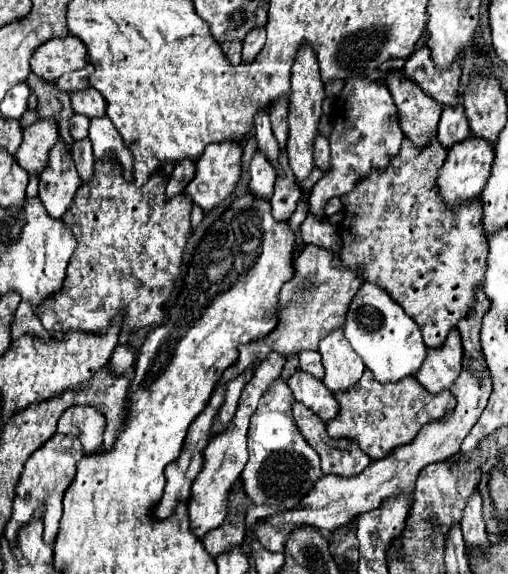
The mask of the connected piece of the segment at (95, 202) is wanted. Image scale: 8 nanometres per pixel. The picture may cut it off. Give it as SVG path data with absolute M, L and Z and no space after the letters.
M111 156L95 160L93 176L87 182L83 182L83 186L77 190L77 196L73 198L67 216L63 216L63 222L71 226L73 236L77 240L77 248L67 264L63 288L57 294L43 300L43 304L39 304L37 308L37 316L47 332L51 332L57 338L63 338L63 328L103 332L109 326L113 314L117 312L125 314L123 332L131 332L145 326L155 328L163 324L163 302L171 294L175 278L179 274L183 250L191 234L191 198L187 198L187 194L167 198L165 186L167 178L163 174L163 168L159 168L147 184L137 188L133 182L127 182L123 178L119 164L115 164Z

